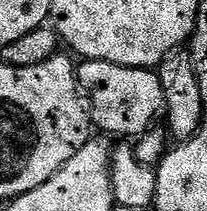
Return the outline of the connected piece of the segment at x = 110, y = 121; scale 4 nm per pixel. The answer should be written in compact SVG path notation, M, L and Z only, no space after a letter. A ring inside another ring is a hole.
M87 59L77 67L77 81L91 96L93 122L106 136L133 135L140 137L150 130L153 118L165 109L165 94L156 70L128 67L102 59Z

